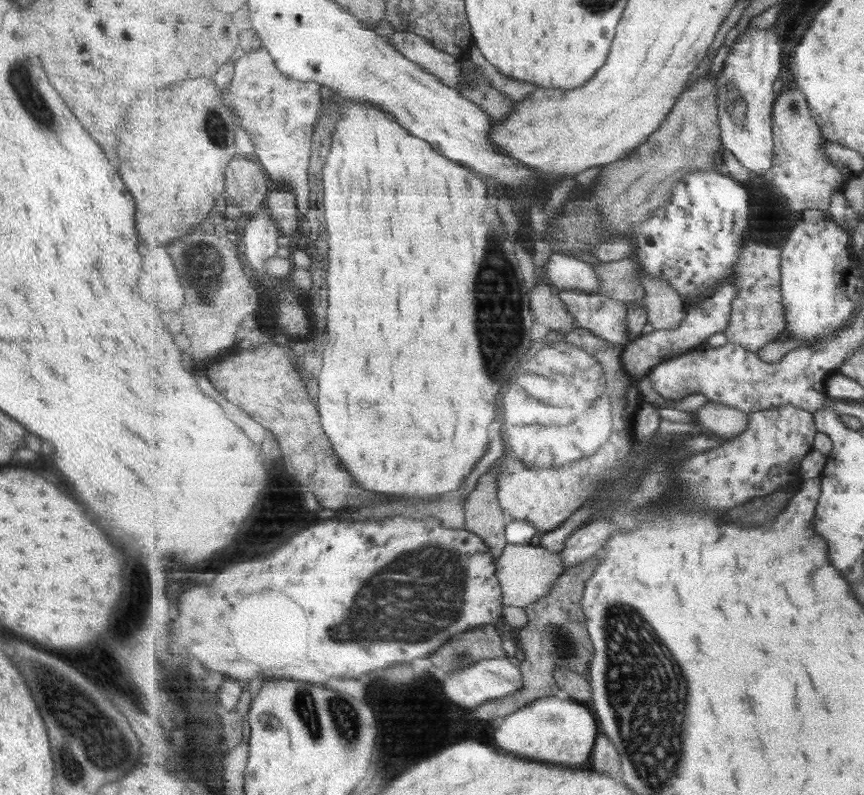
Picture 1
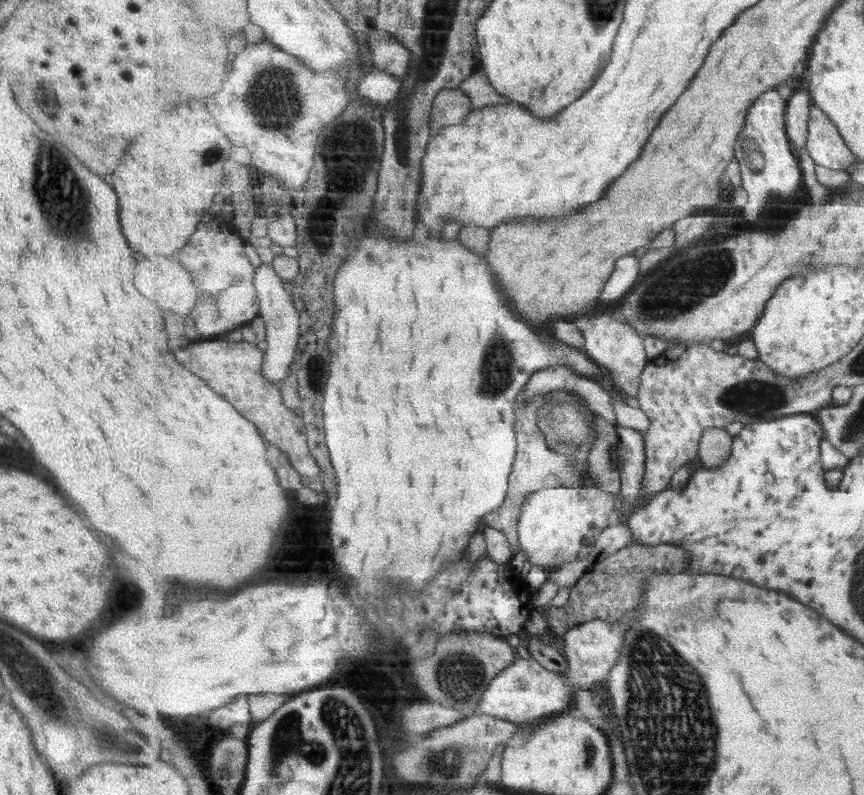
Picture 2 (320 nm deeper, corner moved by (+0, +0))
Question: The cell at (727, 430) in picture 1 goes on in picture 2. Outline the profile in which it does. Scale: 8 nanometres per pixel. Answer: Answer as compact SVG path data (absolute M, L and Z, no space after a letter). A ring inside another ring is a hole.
M727 427L708 428L704 431L698 456L703 467L717 469L723 467L730 458L734 437Z

